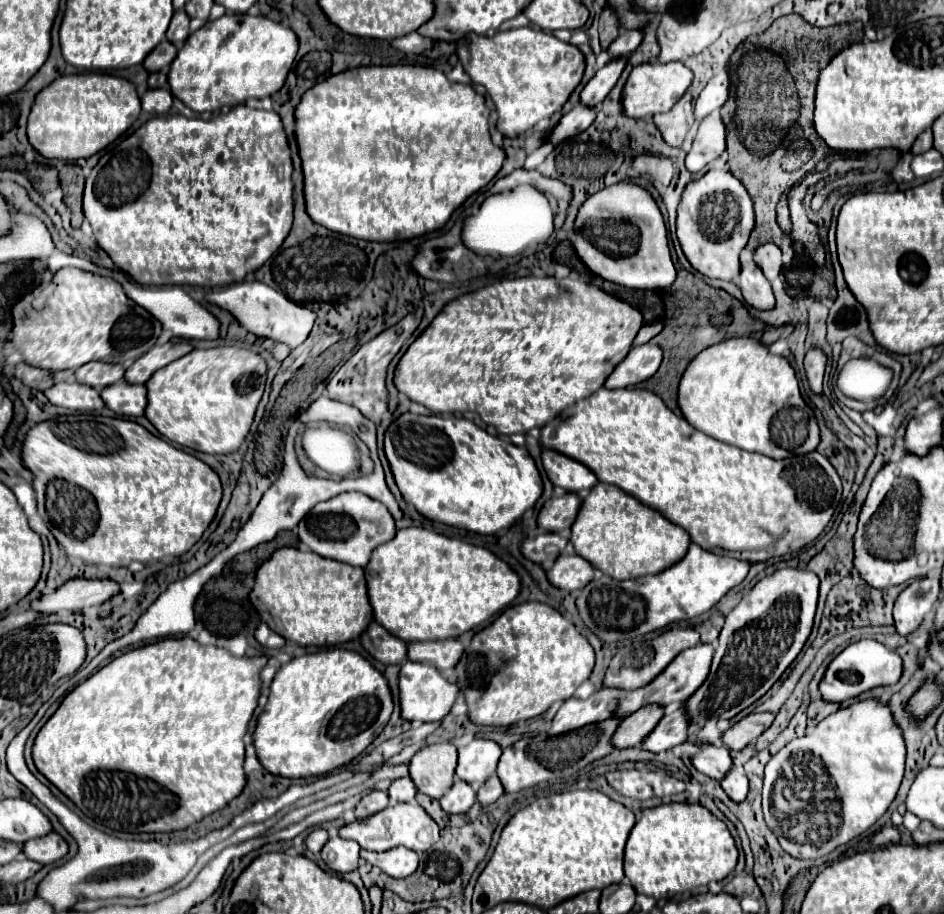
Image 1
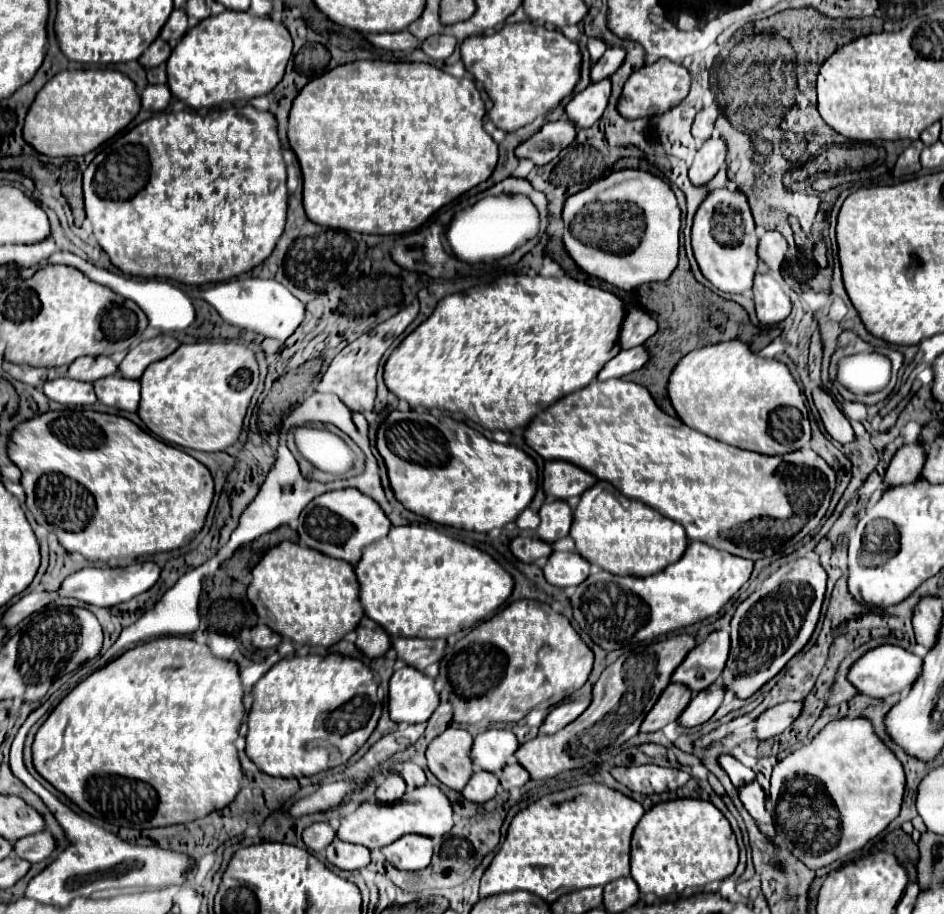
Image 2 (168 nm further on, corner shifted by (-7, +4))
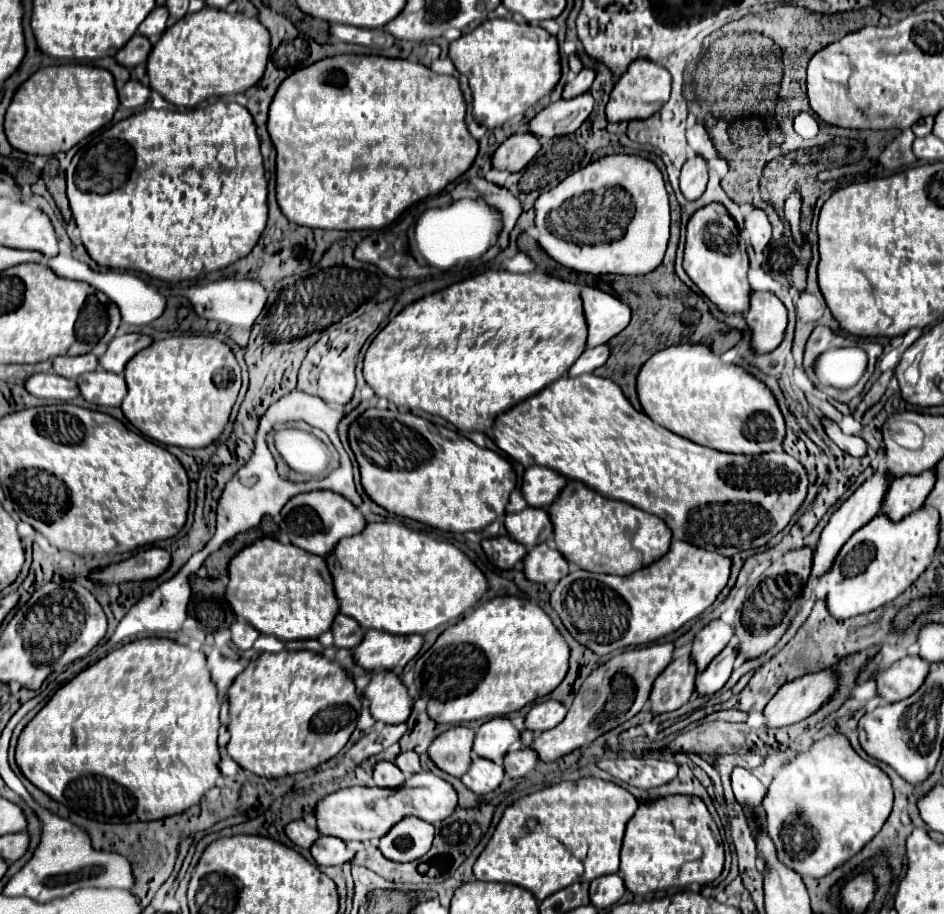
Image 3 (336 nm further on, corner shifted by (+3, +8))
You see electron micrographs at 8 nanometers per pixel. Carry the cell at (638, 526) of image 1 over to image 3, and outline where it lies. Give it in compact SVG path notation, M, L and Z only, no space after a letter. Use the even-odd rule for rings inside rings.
M569 481L549 507L555 545L569 563L585 571L629 575L661 559L671 543L671 531L659 517L625 501L613 501L589 489L581 481Z

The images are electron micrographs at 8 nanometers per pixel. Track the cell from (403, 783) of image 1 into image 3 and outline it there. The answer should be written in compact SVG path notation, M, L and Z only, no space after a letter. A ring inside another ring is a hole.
M403 751L403 753L397 757L395 765L397 765L397 767L399 767L407 777L411 777L411 775L415 775L415 773L421 771L419 755L417 755L415 751Z

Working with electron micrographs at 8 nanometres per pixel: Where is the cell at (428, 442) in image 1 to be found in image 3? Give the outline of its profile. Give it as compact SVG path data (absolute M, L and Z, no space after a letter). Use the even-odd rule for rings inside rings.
M367 409L349 425L349 445L359 463L361 485L377 505L441 531L465 533L485 529L497 517L505 515L505 505L515 489L515 471L505 457L477 447L459 431L435 425L413 413Z

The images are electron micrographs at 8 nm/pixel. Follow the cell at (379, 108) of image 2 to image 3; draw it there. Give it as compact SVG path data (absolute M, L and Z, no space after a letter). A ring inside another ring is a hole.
M335 55L321 59L313 65L307 65L295 73L291 73L285 81L281 81L267 117L267 131L277 151L277 203L281 213L295 225L317 227L317 229L383 229L391 225L407 207L413 203L435 195L461 177L477 157L477 141L469 135L465 125L465 103L459 89L459 81L449 75L433 73L429 67L421 63L411 63L408 59L377 57L377 55Z

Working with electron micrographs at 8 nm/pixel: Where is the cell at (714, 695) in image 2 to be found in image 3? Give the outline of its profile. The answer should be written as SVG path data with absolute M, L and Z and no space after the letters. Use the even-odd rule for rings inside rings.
M727 645L715 659L709 663L709 667L697 675L697 695L711 695L721 691L721 687L727 683L733 671L733 663L737 659L737 649L733 645Z

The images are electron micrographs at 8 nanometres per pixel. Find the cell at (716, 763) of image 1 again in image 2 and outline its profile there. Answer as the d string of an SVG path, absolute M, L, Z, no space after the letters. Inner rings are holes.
M721 755L717 761L725 769L725 773L729 775L729 779L731 779L731 783L735 787L741 787L741 785L745 785L745 783L749 783L749 781L755 779L755 773L749 767L745 767L743 763L739 763L731 755Z

